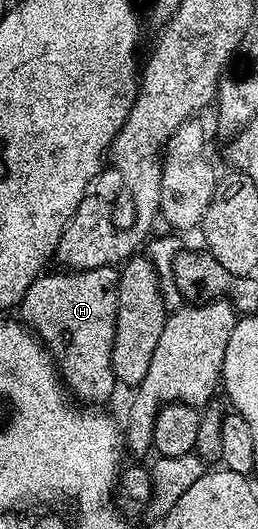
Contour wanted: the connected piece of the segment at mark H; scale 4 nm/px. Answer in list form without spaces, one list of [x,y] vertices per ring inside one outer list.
[[[86,268],[83,270],[56,270],[41,274],[26,290],[18,305],[18,316],[45,345],[53,346],[54,360],[67,391],[77,396],[77,401],[88,406],[99,405],[99,400],[108,400],[112,391],[118,388],[118,381],[112,369],[112,351],[116,333],[116,287],[120,281],[119,271],[110,268]]]

